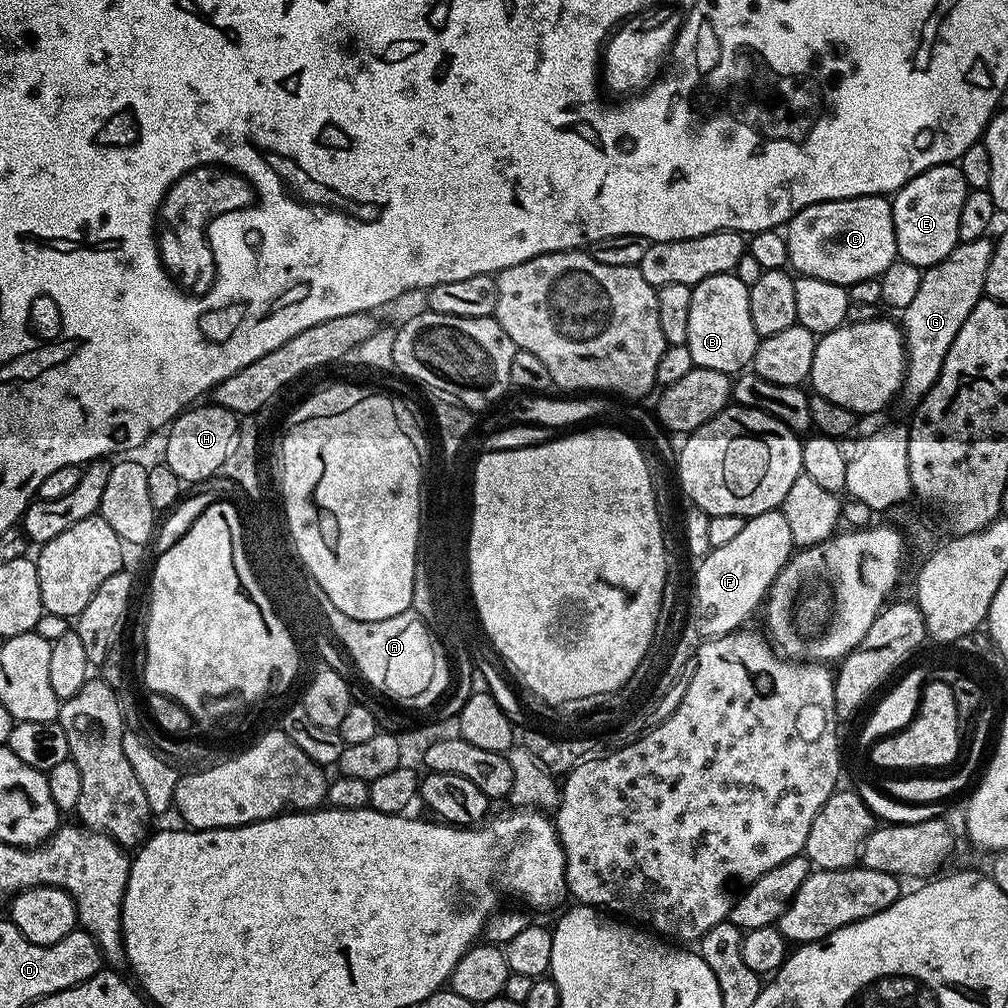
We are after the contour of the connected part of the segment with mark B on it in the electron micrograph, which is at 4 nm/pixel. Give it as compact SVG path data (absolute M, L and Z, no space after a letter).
M731 272L714 274L714 278L706 278L694 285L690 298L690 330L687 345L697 368L740 374L751 365L756 353L758 337L754 330L754 322L750 322L748 290L746 285Z

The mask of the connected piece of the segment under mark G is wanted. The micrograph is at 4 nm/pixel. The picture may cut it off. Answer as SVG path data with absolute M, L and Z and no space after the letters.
M991 239L974 242L961 242L942 262L932 268L923 269L924 277L918 286L918 295L910 301L910 306L902 309L902 331L904 334L904 387L902 400L909 406L915 406L924 399L924 395L938 382L946 354L962 330L962 322L970 318L970 310L978 306L984 296L986 270L990 270L992 257Z

